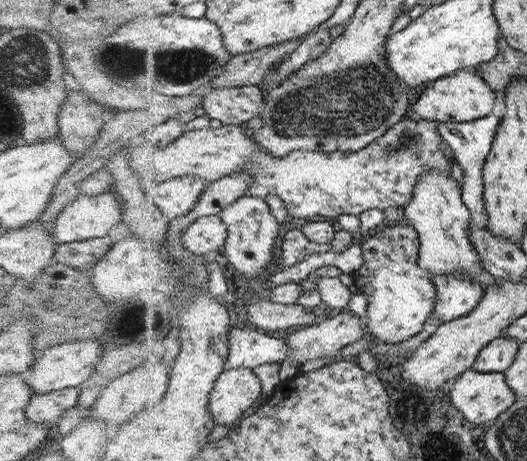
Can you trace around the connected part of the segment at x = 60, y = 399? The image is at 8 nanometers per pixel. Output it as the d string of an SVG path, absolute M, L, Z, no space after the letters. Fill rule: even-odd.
M79 388L52 390L43 395L35 394L25 407L25 417L35 425L48 425L55 429L67 411L78 403Z

